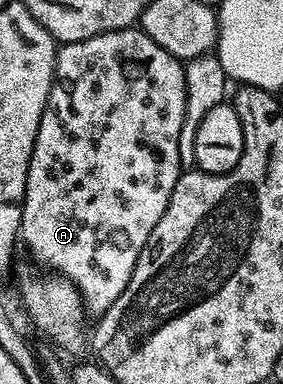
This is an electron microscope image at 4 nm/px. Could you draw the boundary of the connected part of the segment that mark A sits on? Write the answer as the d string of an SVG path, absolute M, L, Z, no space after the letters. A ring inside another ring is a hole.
M94 37L85 41L71 41L57 49L57 61L53 65L53 86L45 104L45 110L39 123L39 131L35 139L35 147L31 151L31 163L27 167L27 183L25 184L25 202L21 204L21 231L19 234L23 245L41 265L62 273L75 288L81 292L85 305L94 315L106 313L119 299L119 295L127 287L131 275L135 271L135 263L151 235L155 231L155 223L163 219L163 211L167 211L167 203L171 199L171 191L175 191L177 178L181 176L181 160L179 159L179 131L185 118L185 71L182 62L163 51L159 43L147 39L147 57L151 57L151 77L121 77L117 69L117 59L113 55L105 55L105 49L99 51L101 43Z

